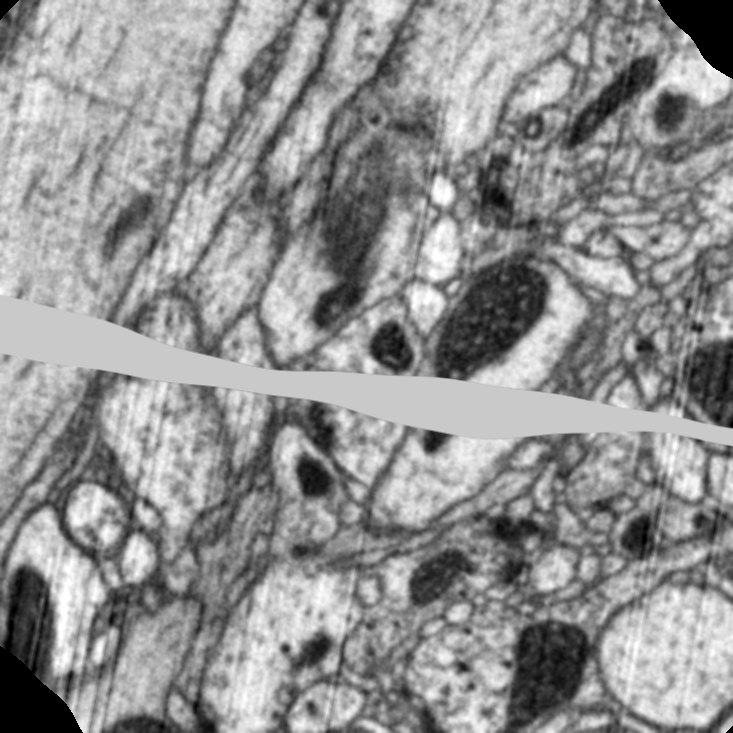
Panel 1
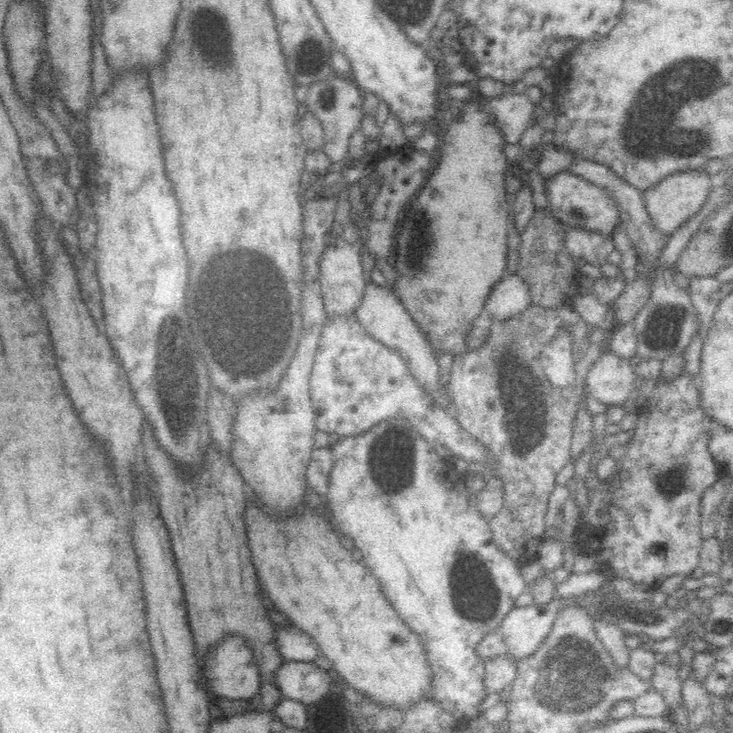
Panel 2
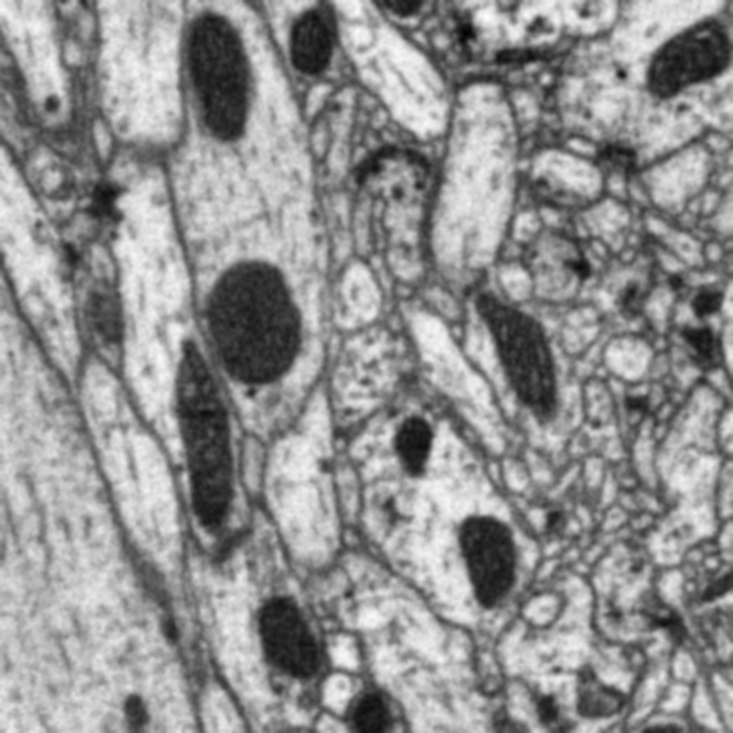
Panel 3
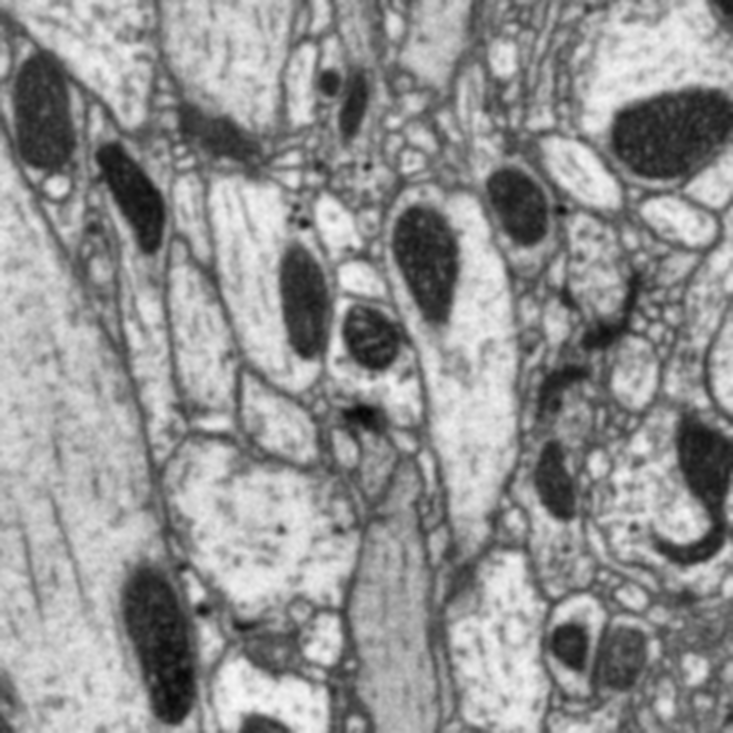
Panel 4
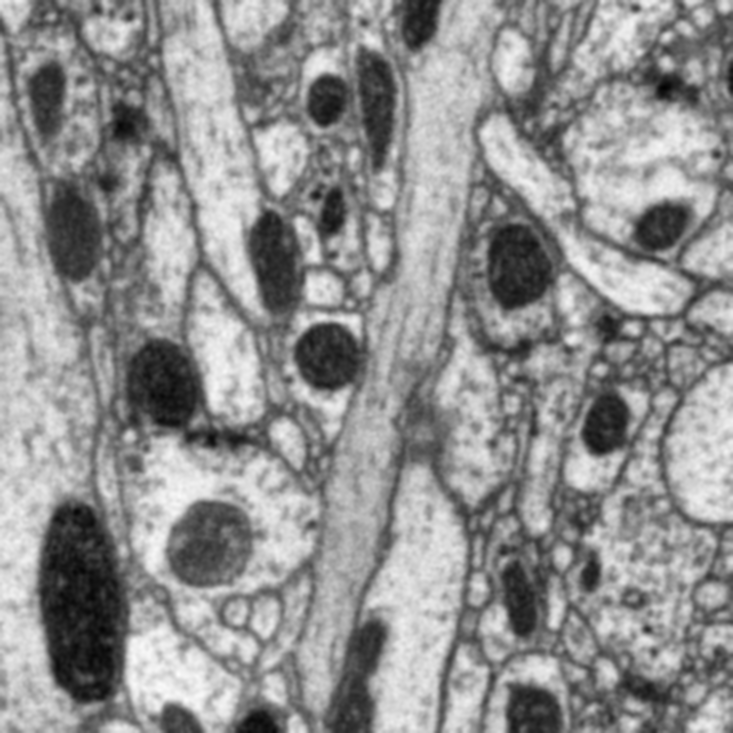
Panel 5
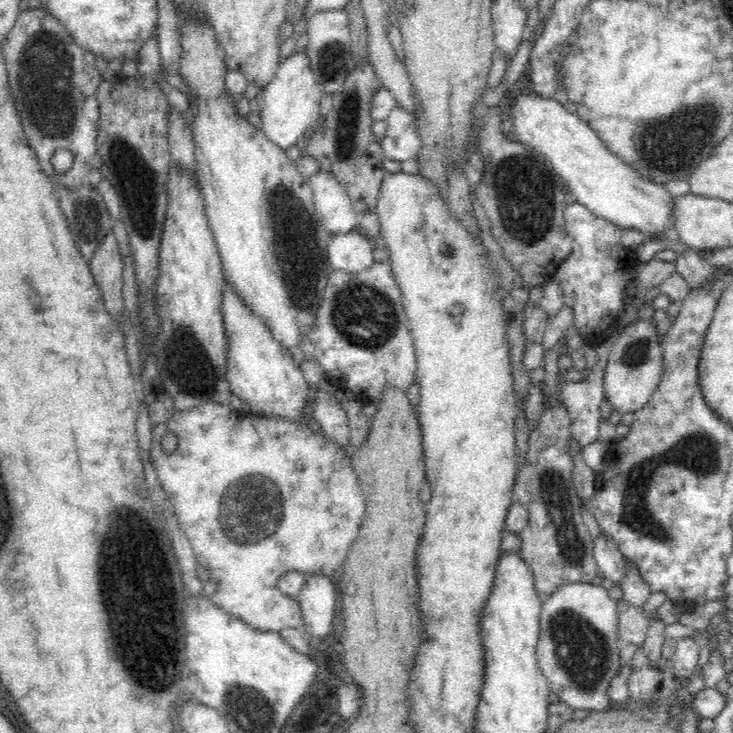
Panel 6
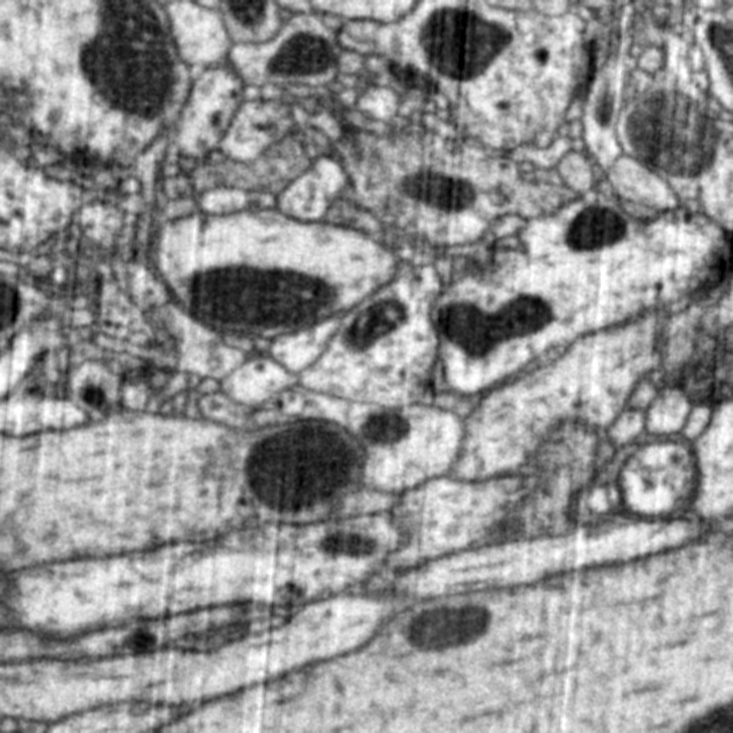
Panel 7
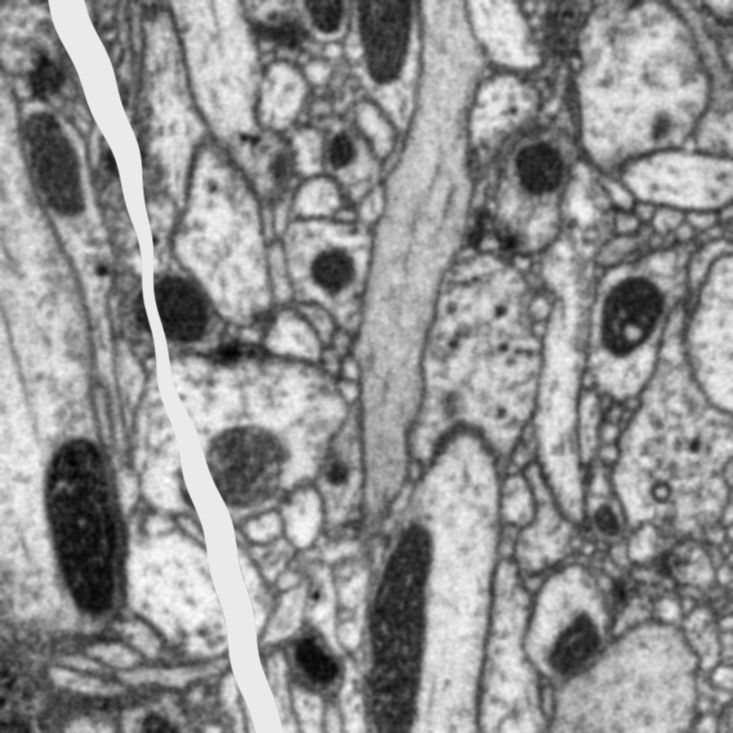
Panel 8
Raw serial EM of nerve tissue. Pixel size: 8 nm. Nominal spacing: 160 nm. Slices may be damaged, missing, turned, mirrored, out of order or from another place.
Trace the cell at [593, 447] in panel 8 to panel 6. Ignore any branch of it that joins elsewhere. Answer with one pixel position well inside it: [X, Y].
[607, 555]

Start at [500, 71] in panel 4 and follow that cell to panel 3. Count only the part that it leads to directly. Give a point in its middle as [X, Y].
[528, 104]

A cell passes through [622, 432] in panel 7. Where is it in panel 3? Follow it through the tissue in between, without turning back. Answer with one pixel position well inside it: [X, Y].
[345, 654]

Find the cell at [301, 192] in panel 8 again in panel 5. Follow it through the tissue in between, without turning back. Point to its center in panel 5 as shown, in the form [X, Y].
[322, 287]

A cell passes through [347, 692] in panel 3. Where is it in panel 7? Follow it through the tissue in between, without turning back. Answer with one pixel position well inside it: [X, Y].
[667, 415]

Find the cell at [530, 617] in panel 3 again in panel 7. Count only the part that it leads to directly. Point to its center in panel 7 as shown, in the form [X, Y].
[633, 180]

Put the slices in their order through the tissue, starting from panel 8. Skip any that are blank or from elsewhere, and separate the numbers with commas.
8, 5, 6, 4, 1, 7, 2, 3

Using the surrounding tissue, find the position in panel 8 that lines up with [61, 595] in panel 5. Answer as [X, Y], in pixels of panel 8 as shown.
[74, 538]

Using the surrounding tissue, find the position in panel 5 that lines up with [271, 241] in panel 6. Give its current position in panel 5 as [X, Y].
[252, 281]

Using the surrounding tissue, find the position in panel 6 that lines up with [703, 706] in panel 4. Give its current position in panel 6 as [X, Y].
[693, 698]

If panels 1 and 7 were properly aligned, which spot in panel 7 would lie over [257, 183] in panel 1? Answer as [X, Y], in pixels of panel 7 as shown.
[314, 562]

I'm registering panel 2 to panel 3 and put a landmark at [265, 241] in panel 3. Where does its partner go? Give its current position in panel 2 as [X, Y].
[252, 240]

